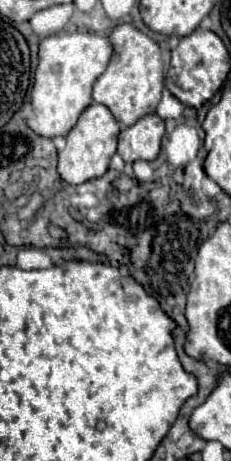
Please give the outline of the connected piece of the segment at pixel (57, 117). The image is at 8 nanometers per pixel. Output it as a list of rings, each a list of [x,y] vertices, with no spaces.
[[[85,30],[63,32],[43,38],[39,44],[39,64],[31,88],[33,116],[25,120],[27,126],[35,134],[45,138],[67,136],[67,132],[75,126],[81,112],[93,102],[93,82],[105,72],[111,52],[113,50],[105,36],[89,34]]]

